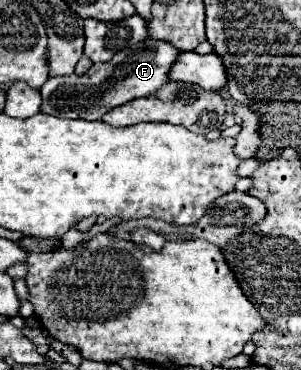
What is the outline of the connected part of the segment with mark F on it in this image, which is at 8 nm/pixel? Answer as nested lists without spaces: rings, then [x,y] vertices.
[[[147,36],[143,42],[115,54],[109,62],[93,64],[83,76],[71,74],[61,78],[49,78],[41,88],[41,112],[61,118],[101,120],[103,114],[111,108],[141,96],[151,96],[161,86],[165,86],[169,82],[169,70],[175,64],[175,58],[179,58],[179,54],[181,52],[175,46],[171,46],[171,42]]]

